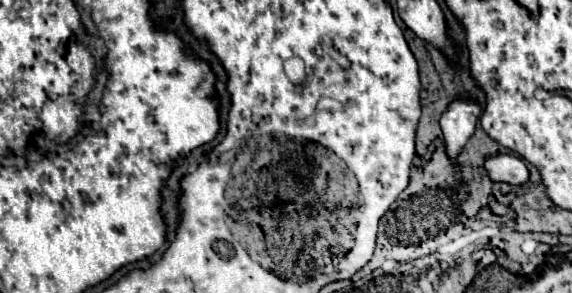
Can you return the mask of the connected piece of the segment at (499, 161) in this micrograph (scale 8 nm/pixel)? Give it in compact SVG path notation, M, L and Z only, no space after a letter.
M508 154L492 156L486 160L486 170L494 182L508 182L508 184L522 184L528 180L528 168L526 164Z

